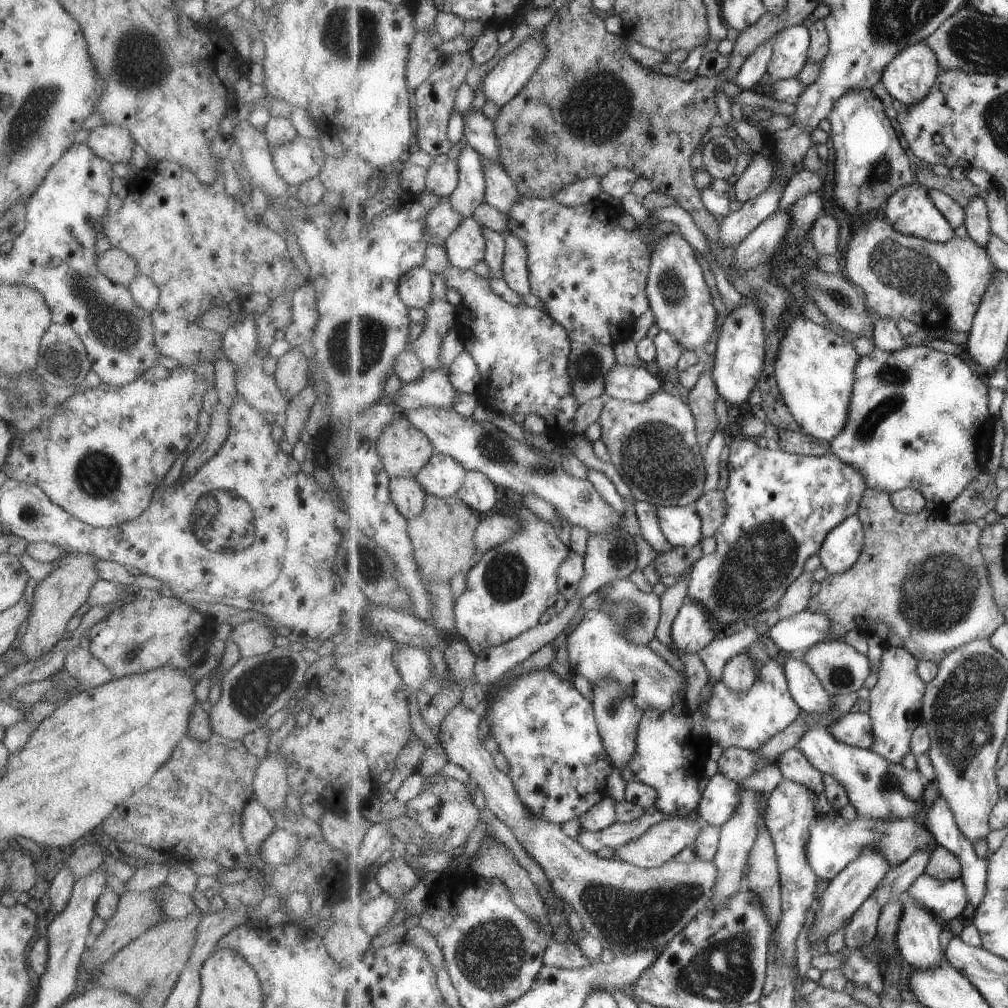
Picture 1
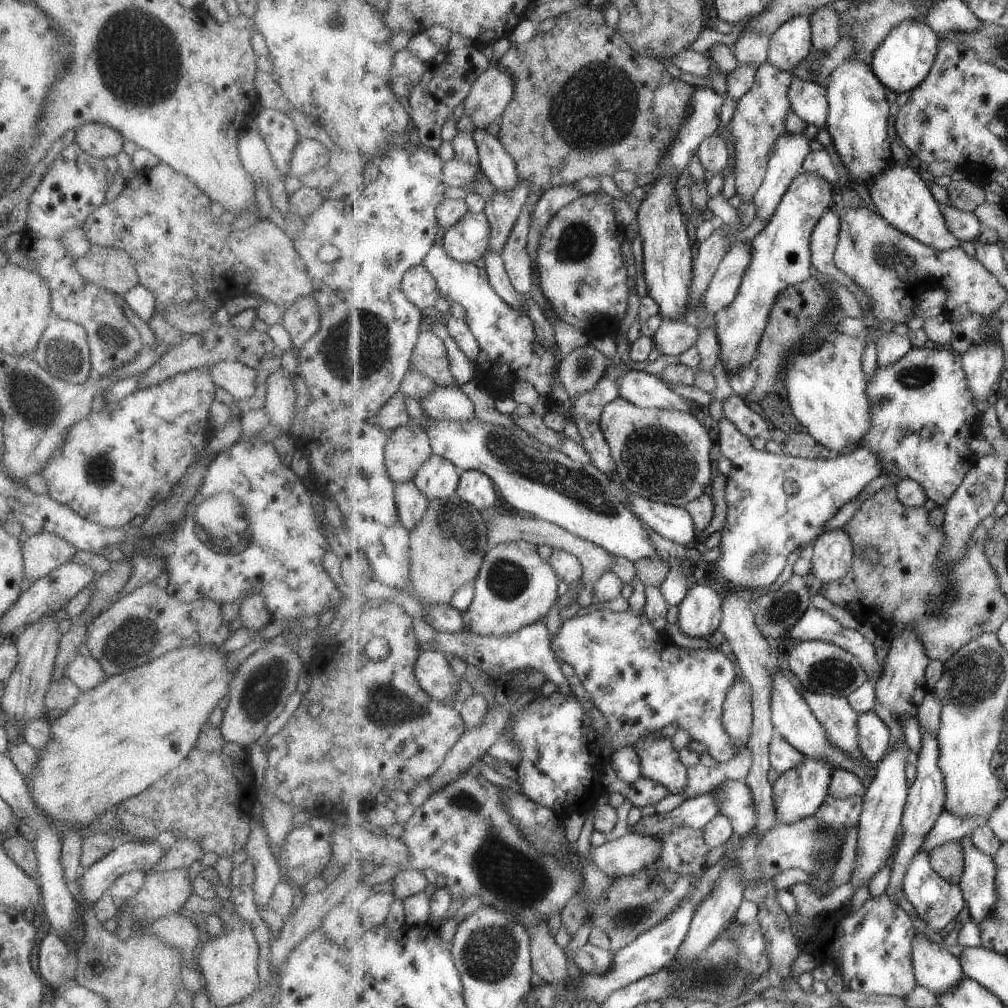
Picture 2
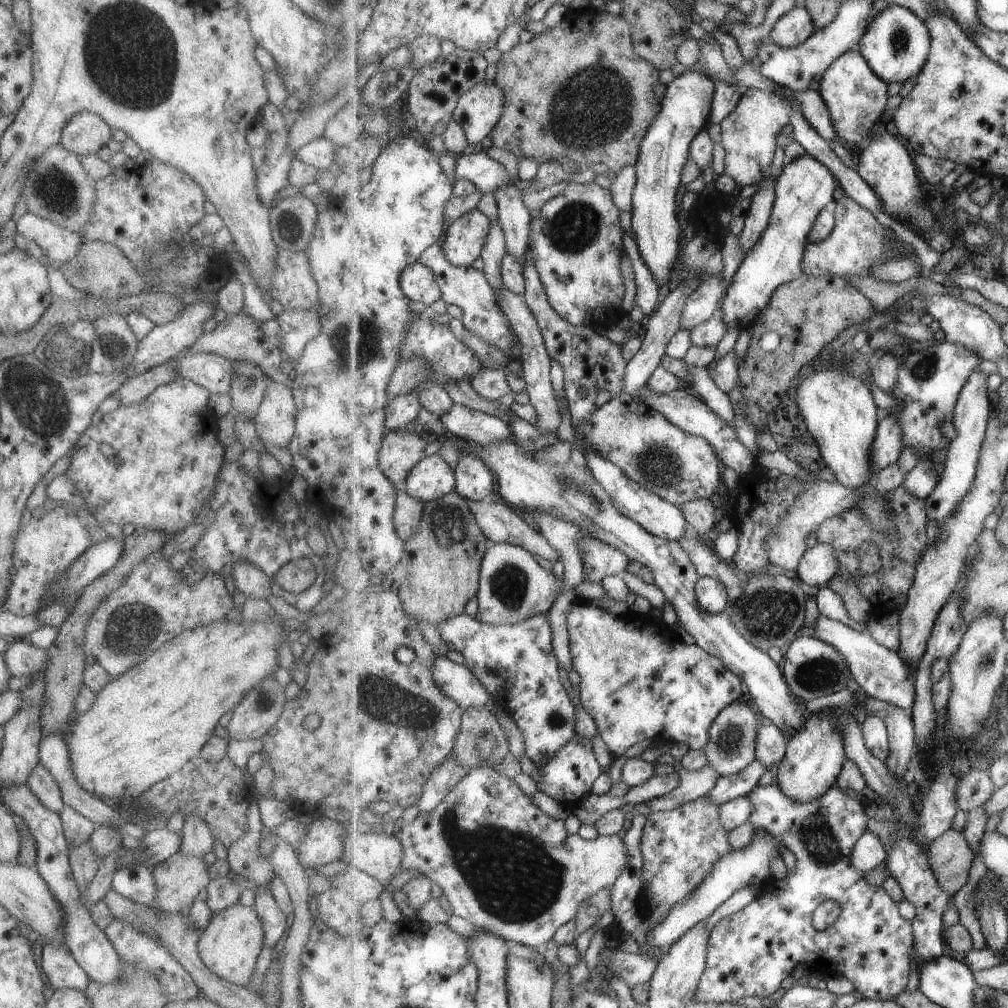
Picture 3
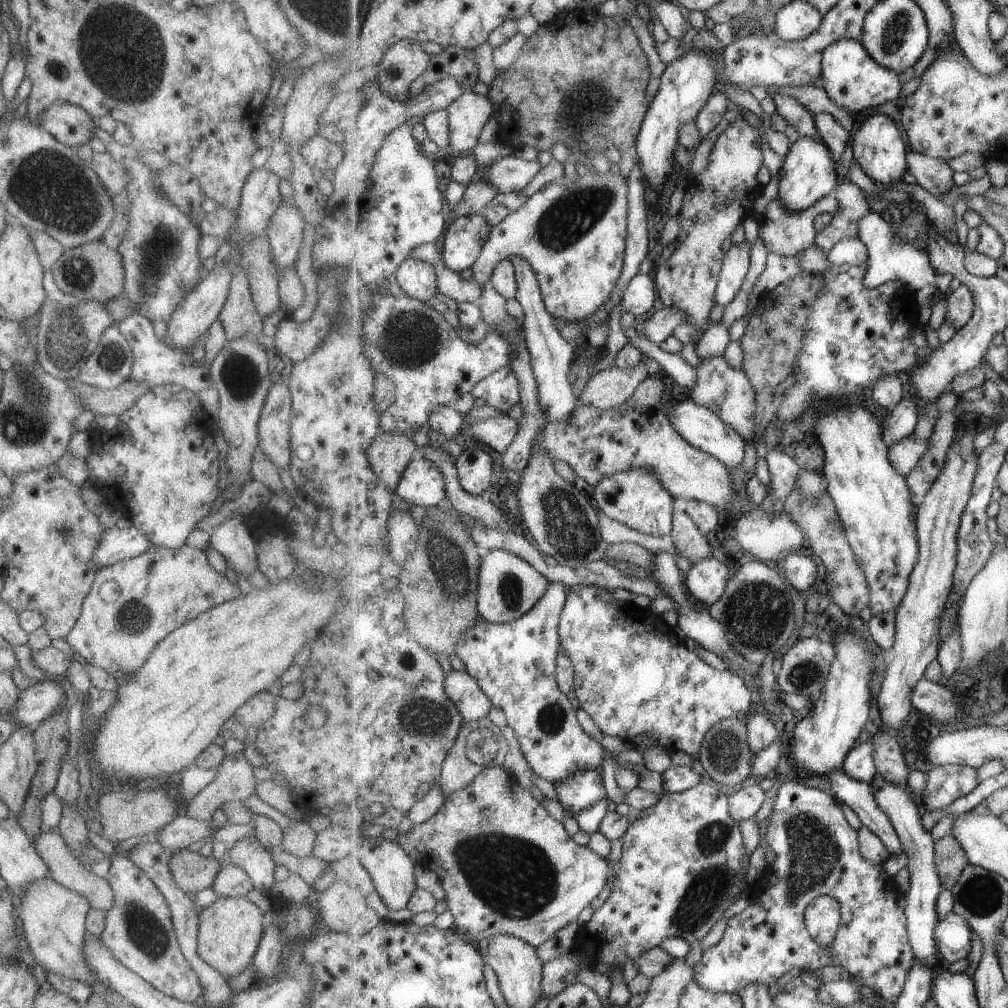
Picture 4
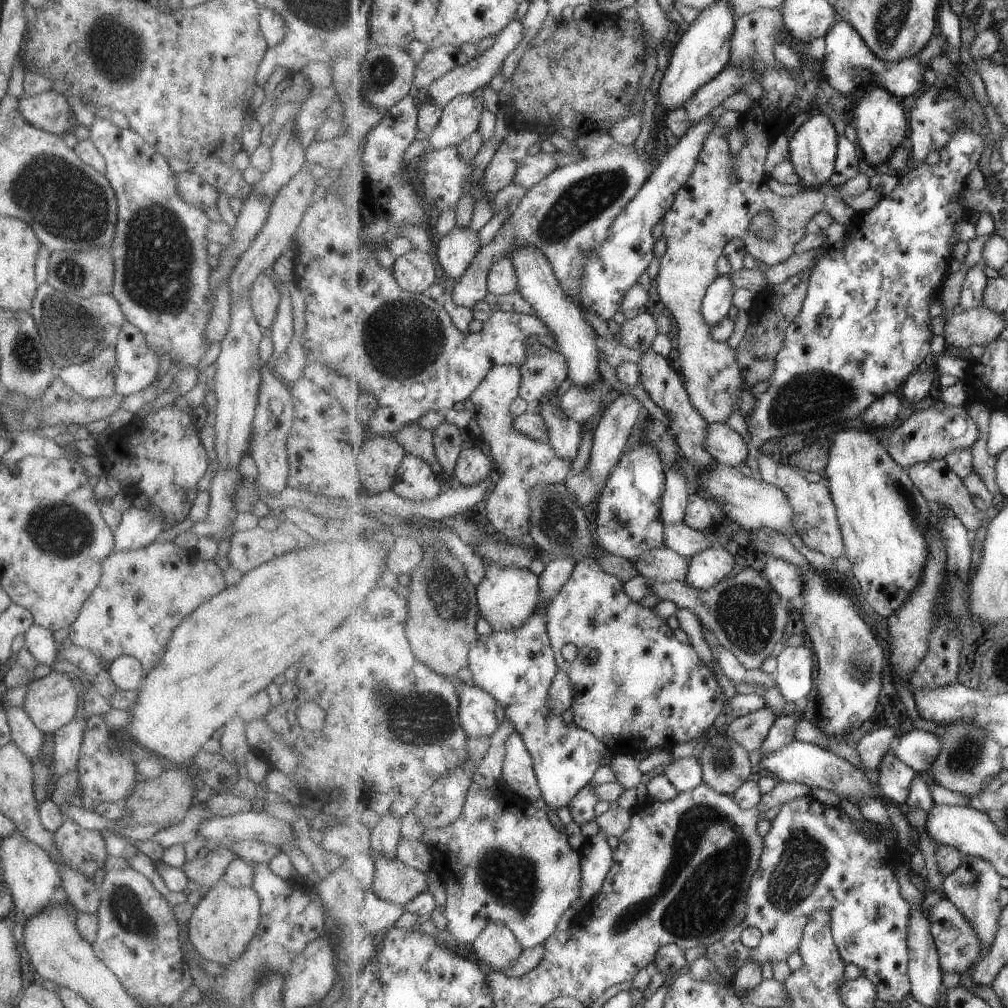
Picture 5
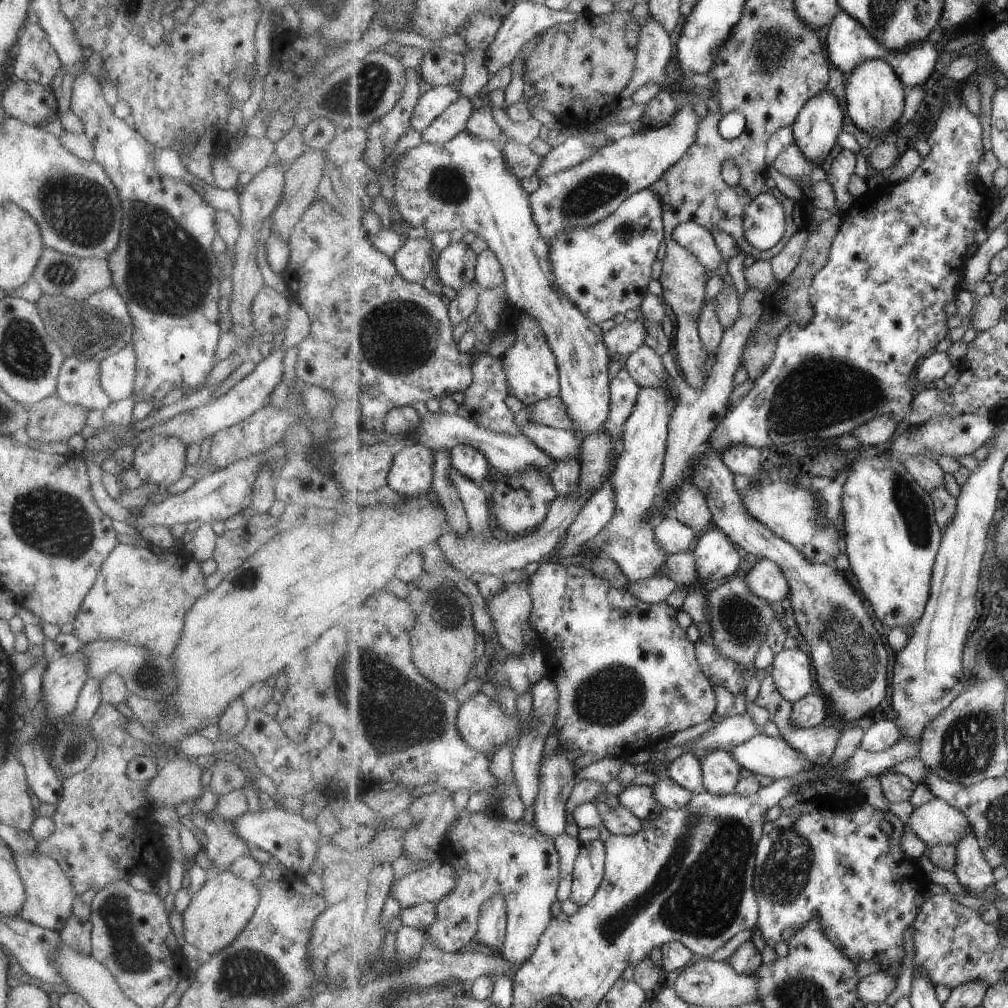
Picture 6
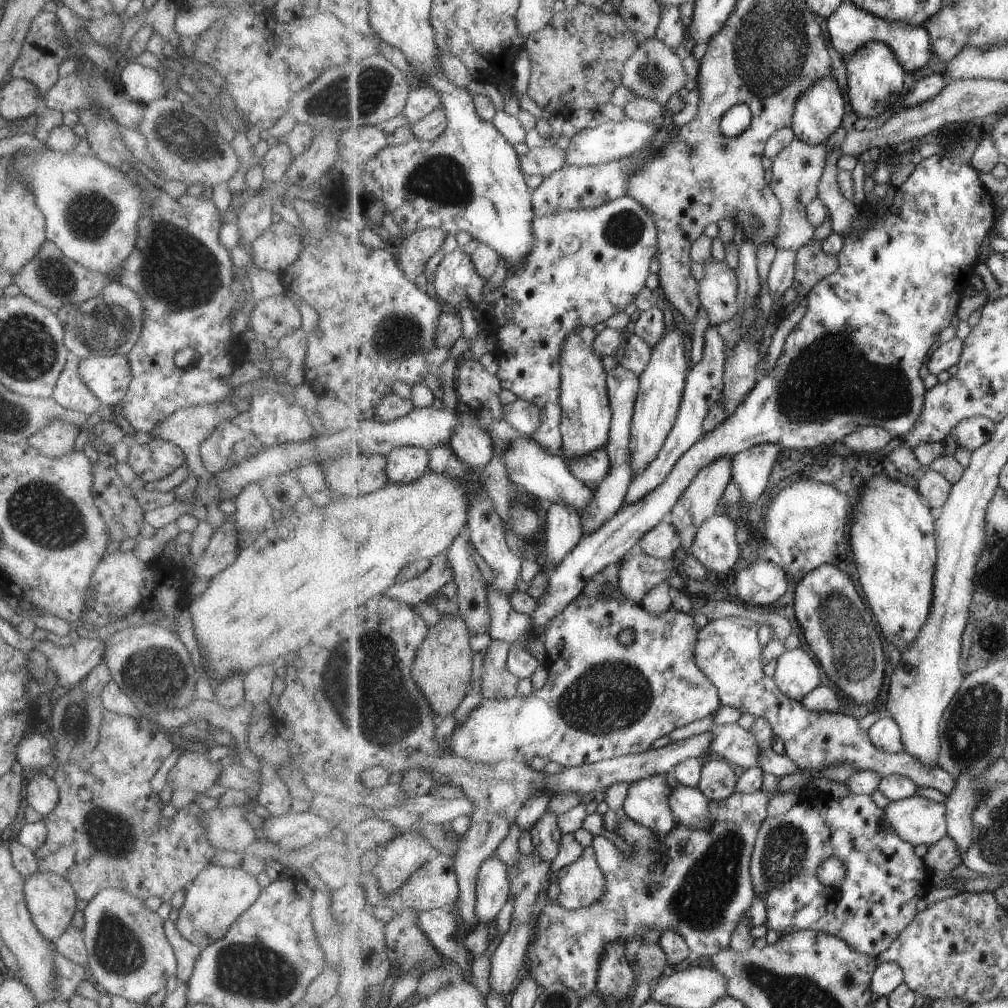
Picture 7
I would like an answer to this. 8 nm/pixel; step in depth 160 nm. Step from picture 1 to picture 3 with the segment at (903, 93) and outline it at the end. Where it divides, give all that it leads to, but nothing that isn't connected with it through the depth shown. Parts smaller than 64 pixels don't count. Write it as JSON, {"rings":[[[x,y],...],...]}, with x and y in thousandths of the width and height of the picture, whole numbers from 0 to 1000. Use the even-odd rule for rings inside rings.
{"rings":[[[885,4],[874,10],[862,24],[851,50],[864,66],[880,81],[900,81],[917,69],[924,53],[924,34],[921,24],[906,10]]]}

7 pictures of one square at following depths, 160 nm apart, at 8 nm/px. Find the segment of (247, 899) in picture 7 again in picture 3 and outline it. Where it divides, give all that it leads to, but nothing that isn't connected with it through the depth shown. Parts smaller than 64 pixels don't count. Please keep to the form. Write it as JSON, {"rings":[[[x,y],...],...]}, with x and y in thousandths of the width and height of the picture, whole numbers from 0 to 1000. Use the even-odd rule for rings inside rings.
{"rings":[[[237,895],[217,905],[211,905],[207,917],[198,924],[194,936],[198,952],[210,966],[239,979],[244,979],[249,972],[260,939],[260,920],[257,909],[251,905],[251,901],[241,899]]]}

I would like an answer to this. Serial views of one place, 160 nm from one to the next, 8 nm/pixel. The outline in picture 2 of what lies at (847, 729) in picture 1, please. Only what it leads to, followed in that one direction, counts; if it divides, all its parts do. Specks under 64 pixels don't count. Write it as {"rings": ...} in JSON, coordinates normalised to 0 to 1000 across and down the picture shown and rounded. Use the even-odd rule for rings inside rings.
{"rings":[[[867,705],[857,707],[852,712],[852,734],[861,757],[867,761],[882,747],[885,739],[885,725]]]}

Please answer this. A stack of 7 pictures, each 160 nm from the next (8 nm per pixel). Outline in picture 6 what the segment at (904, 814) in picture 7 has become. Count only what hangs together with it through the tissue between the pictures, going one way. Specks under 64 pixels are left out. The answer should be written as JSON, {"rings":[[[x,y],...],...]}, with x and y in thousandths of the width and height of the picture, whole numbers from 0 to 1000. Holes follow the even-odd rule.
{"rings":[[[932,791],[907,802],[900,815],[903,823],[923,841],[928,838],[948,838],[965,825],[962,812]]]}

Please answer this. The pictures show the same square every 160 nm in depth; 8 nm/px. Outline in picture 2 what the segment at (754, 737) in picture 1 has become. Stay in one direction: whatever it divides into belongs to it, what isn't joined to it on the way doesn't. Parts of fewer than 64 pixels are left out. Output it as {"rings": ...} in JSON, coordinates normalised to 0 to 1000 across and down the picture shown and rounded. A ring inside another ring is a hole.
{"rings":[[[655,727],[642,728],[634,734],[631,744],[636,750],[639,771],[664,780],[667,788],[680,786],[683,762],[674,754],[668,732],[658,732]]]}

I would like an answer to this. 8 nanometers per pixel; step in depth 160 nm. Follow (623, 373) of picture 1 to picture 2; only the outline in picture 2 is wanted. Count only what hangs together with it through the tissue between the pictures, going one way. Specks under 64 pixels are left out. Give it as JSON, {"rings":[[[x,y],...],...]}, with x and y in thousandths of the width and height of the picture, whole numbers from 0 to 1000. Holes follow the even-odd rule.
{"rings":[[[625,367],[614,377],[616,394],[640,406],[662,405],[662,407],[676,407],[687,411],[691,402],[665,387],[658,378],[653,372],[642,371],[636,367]]]}

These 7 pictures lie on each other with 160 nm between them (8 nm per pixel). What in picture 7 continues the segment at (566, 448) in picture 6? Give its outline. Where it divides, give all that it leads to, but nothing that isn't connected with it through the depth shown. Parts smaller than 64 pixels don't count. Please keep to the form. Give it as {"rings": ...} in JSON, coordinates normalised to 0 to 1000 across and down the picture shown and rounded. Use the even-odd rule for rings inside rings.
{"rings":[[[597,442],[574,454],[566,453],[561,456],[564,466],[578,478],[596,478],[604,470],[606,457],[602,450],[602,443]]]}

